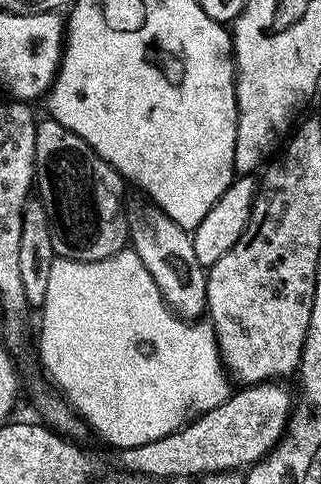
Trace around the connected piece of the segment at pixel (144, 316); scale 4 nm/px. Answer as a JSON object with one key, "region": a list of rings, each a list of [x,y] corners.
{"region":[[[132,250],[117,252],[111,258],[99,262],[79,262],[78,260],[62,260],[57,258],[51,266],[51,276],[48,279],[47,296],[41,315],[41,364],[49,371],[52,383],[59,389],[60,395],[68,400],[73,411],[85,421],[86,425],[101,440],[106,440],[113,450],[143,446],[147,442],[155,442],[167,434],[177,431],[194,414],[215,410],[231,395],[230,377],[221,362],[221,354],[217,350],[217,340],[213,336],[212,327],[208,323],[194,322],[182,318],[166,304],[159,294],[159,286],[147,274],[147,266],[139,262],[139,254]]]}

